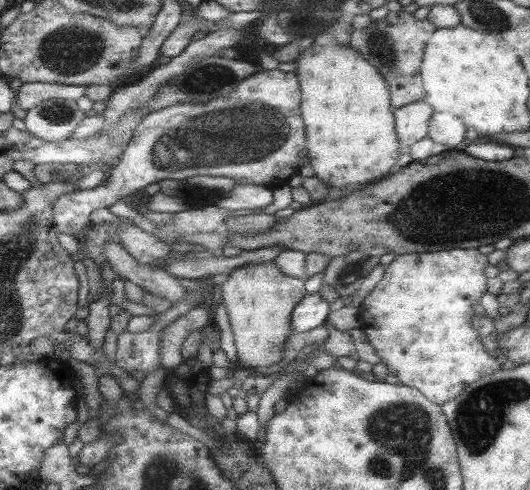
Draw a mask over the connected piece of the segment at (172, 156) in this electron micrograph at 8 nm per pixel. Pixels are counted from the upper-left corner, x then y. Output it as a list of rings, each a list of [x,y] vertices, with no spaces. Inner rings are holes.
[[[277,68],[272,70],[259,70],[253,75],[242,79],[234,88],[229,90],[225,96],[211,99],[205,104],[176,104],[163,108],[161,110],[150,112],[149,114],[143,116],[140,122],[134,127],[132,136],[130,140],[123,148],[117,163],[114,166],[108,167],[106,169],[105,176],[102,182],[95,188],[78,190],[69,192],[59,197],[56,197],[52,203],[52,224],[57,232],[62,233],[61,235],[74,235],[74,232],[79,231],[81,228],[85,227],[89,223],[89,214],[91,211],[97,208],[108,208],[110,205],[116,201],[122,201],[123,199],[129,199],[133,194],[140,192],[146,185],[150,183],[155,183],[161,181],[161,179],[187,179],[187,177],[193,177],[193,175],[209,175],[209,177],[229,177],[235,181],[235,183],[252,183],[257,185],[263,185],[267,187],[275,187],[286,183],[289,176],[302,172],[306,169],[306,156],[301,158],[299,156],[299,151],[304,149],[305,145],[305,132],[304,125],[300,116],[299,105],[300,105],[300,87],[298,84],[298,79],[293,72],[282,72]]]

